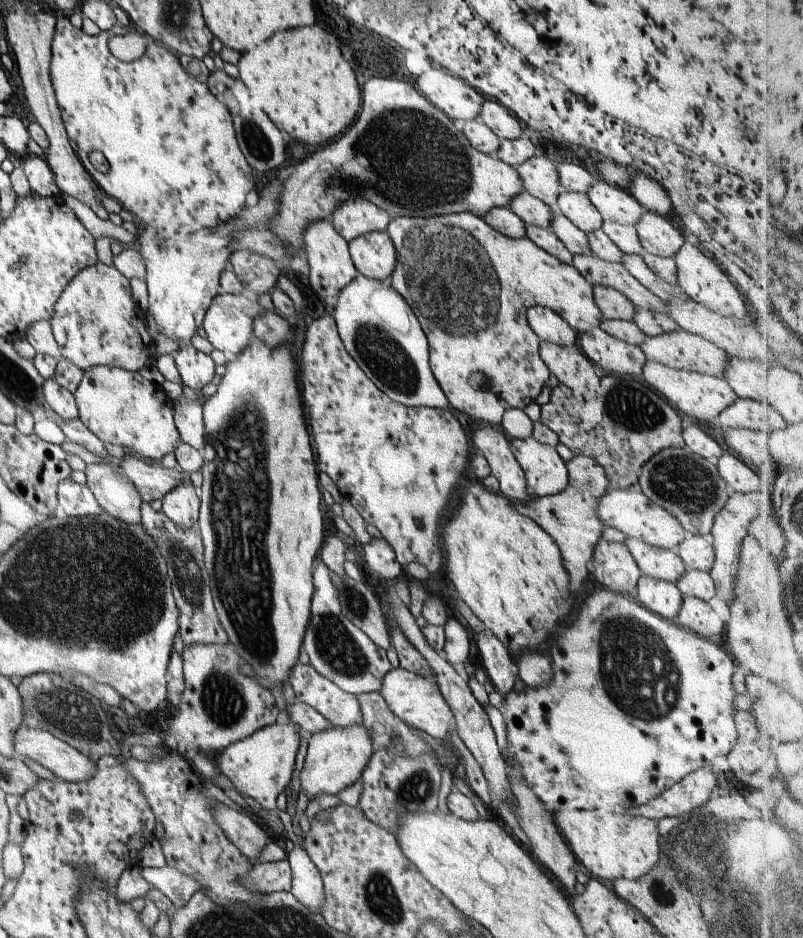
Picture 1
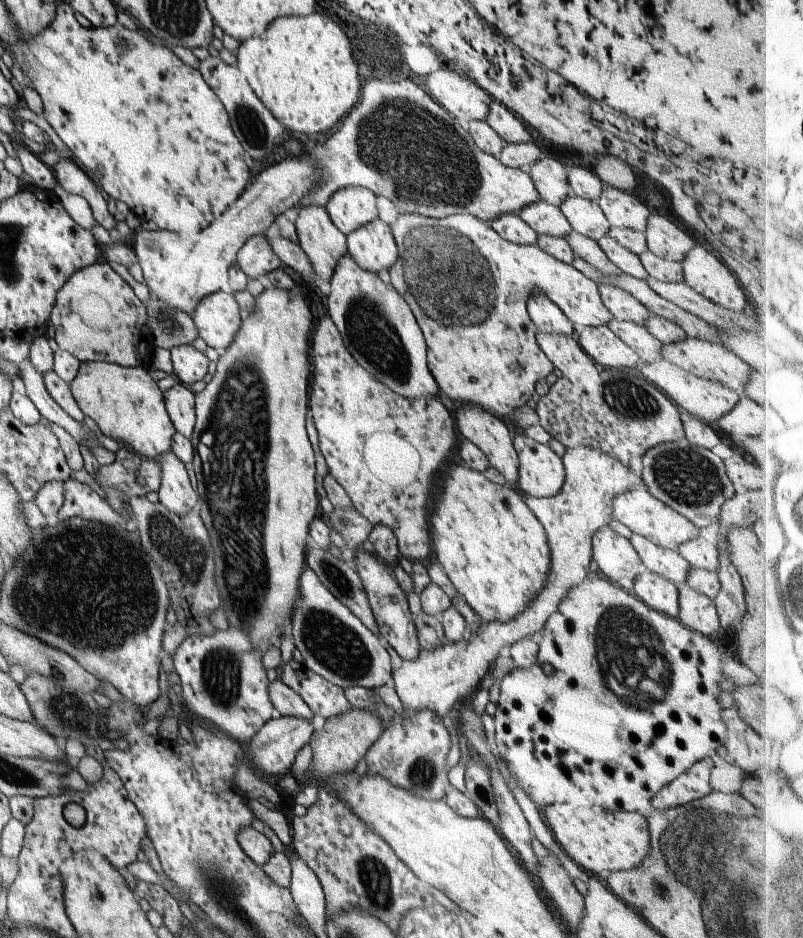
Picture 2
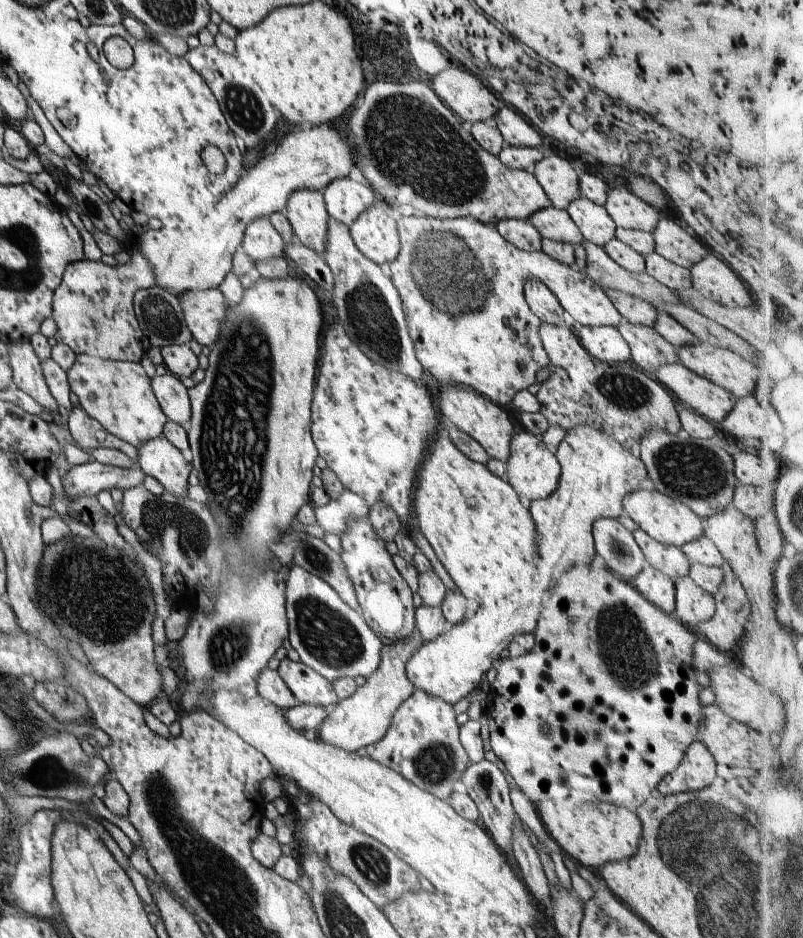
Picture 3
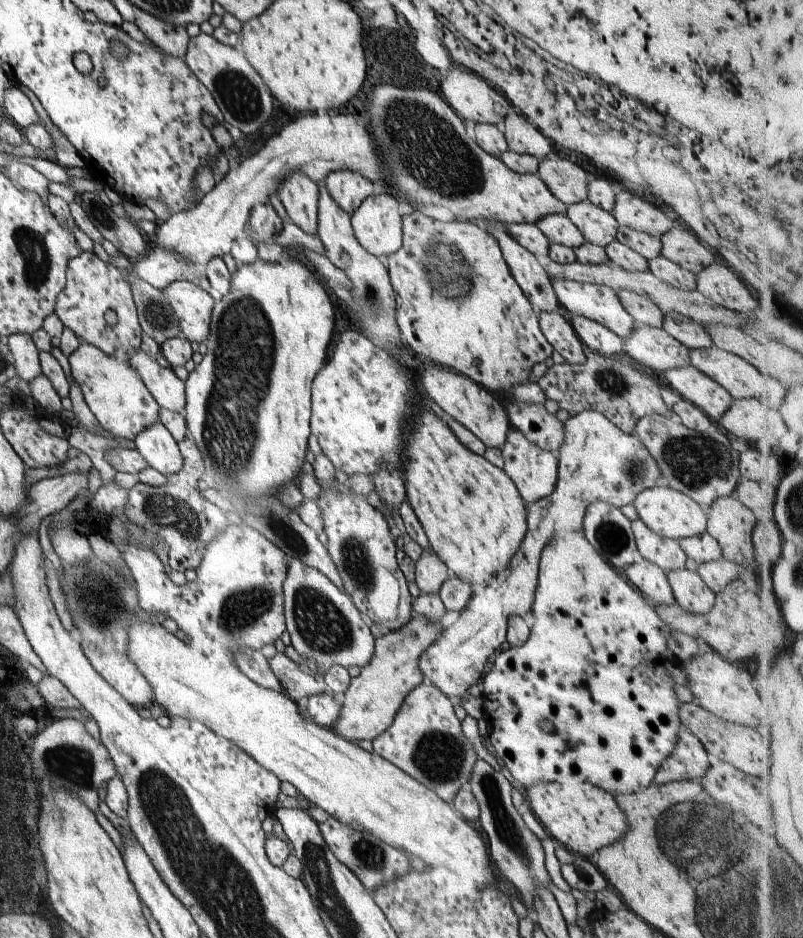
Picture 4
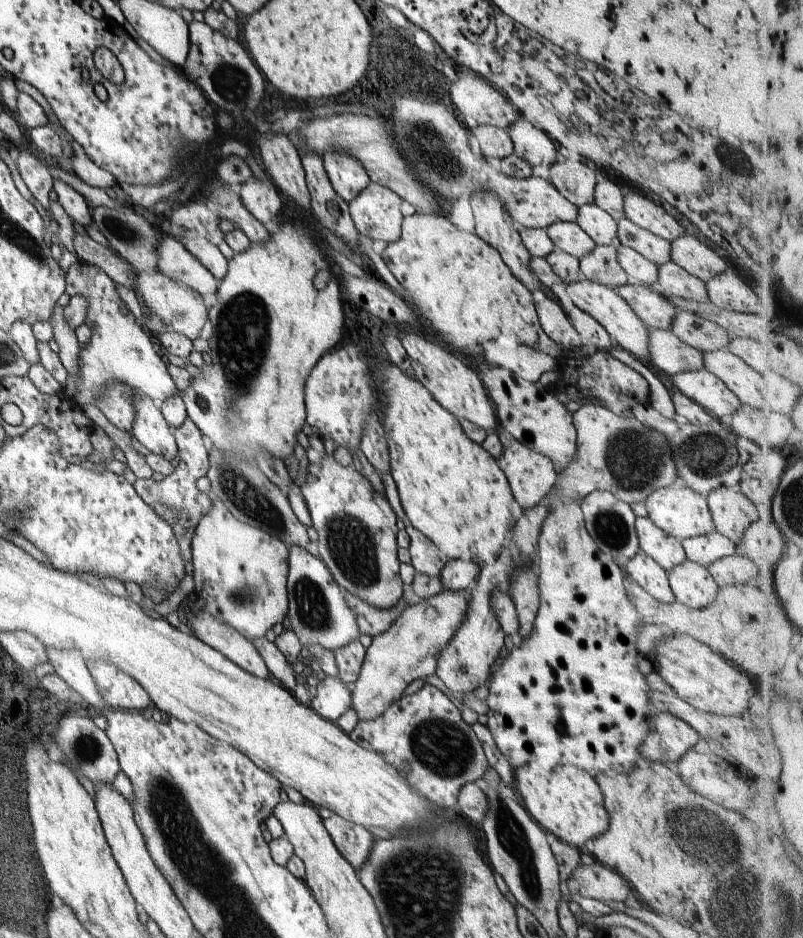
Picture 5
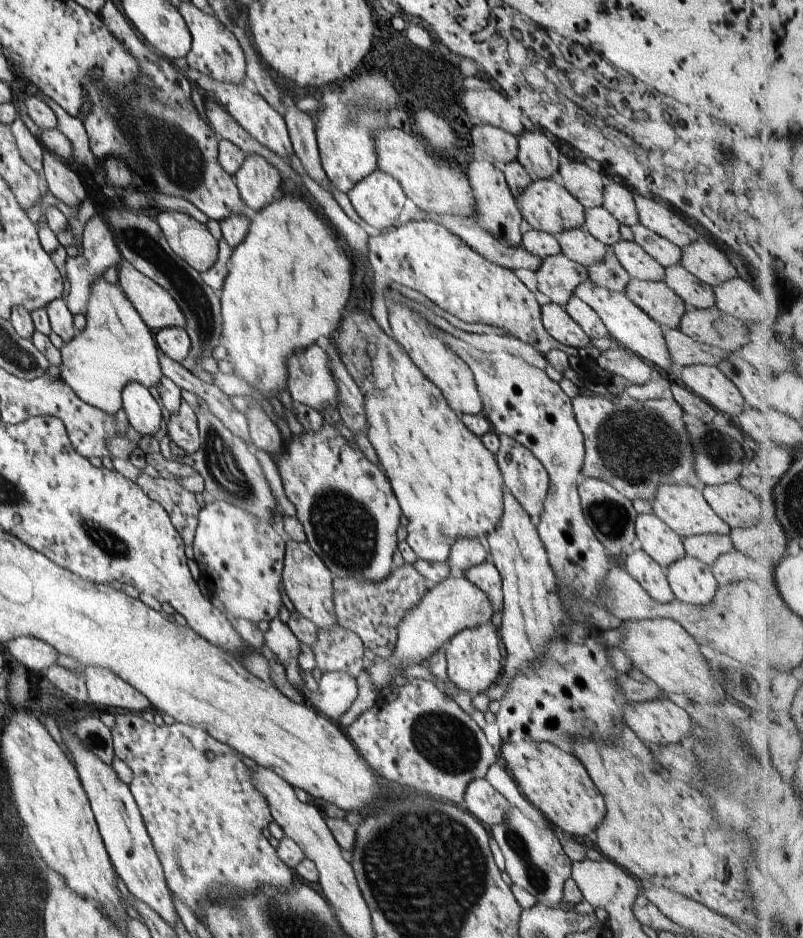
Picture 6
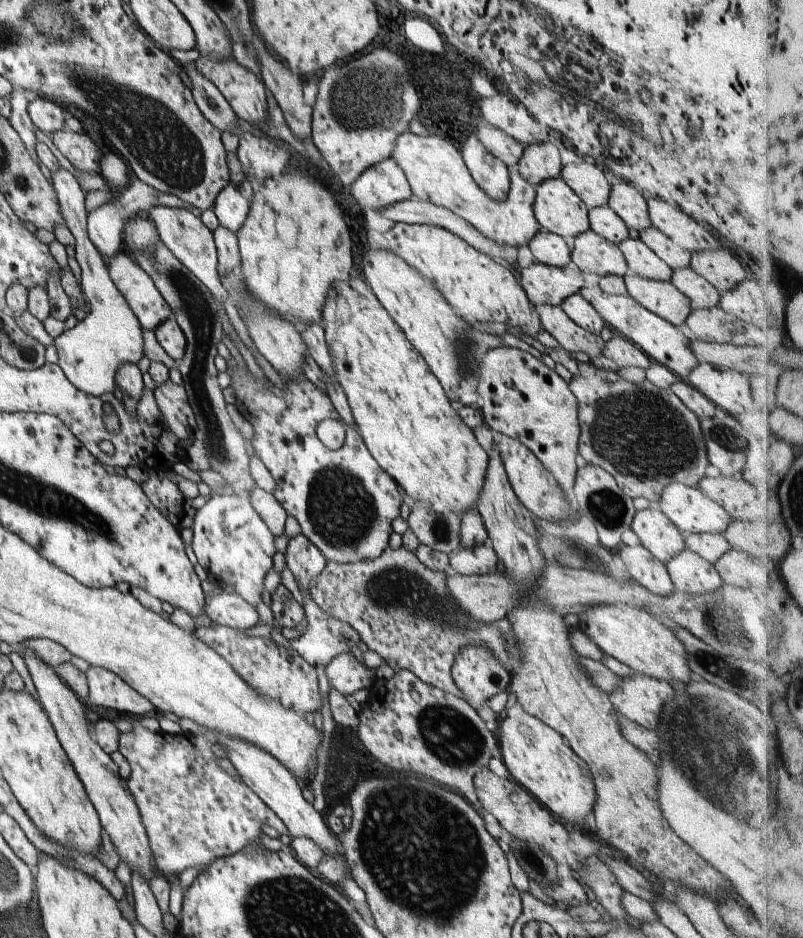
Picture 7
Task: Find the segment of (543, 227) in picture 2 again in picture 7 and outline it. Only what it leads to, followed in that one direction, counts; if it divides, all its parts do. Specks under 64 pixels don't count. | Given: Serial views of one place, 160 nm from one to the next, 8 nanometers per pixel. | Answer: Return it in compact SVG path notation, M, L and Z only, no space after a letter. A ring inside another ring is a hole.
M588 229L575 236L571 260L584 274L623 277L630 273L619 245Z

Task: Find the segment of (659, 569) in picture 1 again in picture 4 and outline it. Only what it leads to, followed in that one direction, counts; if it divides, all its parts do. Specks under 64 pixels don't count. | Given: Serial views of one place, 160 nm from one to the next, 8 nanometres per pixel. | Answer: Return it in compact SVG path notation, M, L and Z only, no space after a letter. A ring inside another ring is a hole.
M642 520L631 522L638 556L658 565L665 573L686 568L686 553L679 541L652 532Z

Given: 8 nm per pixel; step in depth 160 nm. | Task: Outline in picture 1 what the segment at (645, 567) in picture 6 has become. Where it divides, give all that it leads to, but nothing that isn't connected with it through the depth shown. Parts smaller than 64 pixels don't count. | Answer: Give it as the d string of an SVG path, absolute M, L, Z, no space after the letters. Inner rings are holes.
M642 574L637 582L636 594L647 609L676 621L684 597L676 583Z

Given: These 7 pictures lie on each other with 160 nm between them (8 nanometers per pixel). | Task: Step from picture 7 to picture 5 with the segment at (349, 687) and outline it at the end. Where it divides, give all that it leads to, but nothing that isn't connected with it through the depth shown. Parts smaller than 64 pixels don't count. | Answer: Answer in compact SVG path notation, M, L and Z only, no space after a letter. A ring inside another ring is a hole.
M326 675L312 688L310 707L320 717L336 723L351 706L351 692L339 677Z

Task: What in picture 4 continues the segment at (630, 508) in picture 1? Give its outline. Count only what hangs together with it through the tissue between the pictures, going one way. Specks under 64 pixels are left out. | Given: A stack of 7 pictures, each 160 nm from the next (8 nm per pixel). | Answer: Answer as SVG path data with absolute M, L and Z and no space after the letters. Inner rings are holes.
M649 488L643 490L634 499L634 508L636 508L639 519L660 536L671 538L679 541L686 537L697 537L707 532L707 515L702 510L701 506L687 494L671 489L664 488Z

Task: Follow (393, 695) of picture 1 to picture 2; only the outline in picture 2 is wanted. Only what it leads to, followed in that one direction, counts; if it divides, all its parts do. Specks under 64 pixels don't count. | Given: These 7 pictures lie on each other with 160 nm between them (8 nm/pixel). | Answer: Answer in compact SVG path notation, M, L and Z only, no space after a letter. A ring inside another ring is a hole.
M578 445L565 448L561 457L565 481L553 497L527 497L525 503L542 523L550 549L549 573L545 585L516 617L506 622L484 621L477 631L462 641L424 649L411 661L404 661L393 671L394 686L404 708L430 709L446 720L446 713L465 702L466 696L480 687L480 682L491 673L496 658L505 654L516 641L542 630L548 617L558 608L568 589L586 578L593 558L593 536L598 529L613 520L613 502L638 480L631 468L598 448Z

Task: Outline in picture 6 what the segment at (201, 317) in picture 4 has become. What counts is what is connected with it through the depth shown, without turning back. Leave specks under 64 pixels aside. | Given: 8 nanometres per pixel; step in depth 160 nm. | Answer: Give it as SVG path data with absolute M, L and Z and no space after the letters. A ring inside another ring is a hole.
M122 260L117 268L118 284L150 330L185 328L184 313L162 285L156 284L126 260Z

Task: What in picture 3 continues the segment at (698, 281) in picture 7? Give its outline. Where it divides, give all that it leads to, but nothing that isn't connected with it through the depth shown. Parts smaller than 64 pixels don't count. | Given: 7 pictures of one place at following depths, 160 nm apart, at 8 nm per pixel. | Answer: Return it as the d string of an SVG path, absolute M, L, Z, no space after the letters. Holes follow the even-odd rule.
M656 252L645 256L645 273L677 292L693 286L690 269L675 265Z

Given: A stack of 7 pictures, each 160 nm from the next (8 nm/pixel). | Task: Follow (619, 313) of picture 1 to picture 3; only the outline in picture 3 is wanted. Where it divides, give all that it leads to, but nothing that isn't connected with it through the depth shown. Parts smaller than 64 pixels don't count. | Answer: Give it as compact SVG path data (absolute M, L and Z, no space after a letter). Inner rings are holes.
M605 289L605 291L618 312L628 322L637 325L655 326L660 311L652 303L636 295L629 295L616 289Z

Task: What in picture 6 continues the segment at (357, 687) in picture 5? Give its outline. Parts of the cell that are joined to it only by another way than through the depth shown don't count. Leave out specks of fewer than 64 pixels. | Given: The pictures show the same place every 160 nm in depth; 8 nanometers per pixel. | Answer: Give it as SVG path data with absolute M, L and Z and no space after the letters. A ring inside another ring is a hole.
M452 574L445 578L437 585L430 586L428 592L423 596L423 599L418 606L410 609L406 616L402 619L399 626L399 639L395 644L394 652L386 658L379 658L372 663L368 663L367 671L376 690L381 692L381 689L392 684L392 678L401 673L402 666L410 663L423 664L426 659L429 659L438 649L446 646L455 634L461 630L474 628L490 622L493 614L493 606L491 605L488 595L478 585L470 582L464 576L454 577Z

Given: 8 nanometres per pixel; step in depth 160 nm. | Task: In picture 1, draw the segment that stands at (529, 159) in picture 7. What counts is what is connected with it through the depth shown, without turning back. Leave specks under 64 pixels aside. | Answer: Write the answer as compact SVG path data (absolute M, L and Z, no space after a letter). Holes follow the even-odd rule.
M492 100L483 102L479 119L482 120L494 134L501 139L514 140L520 138L524 132L520 129L520 122L512 116L504 106Z

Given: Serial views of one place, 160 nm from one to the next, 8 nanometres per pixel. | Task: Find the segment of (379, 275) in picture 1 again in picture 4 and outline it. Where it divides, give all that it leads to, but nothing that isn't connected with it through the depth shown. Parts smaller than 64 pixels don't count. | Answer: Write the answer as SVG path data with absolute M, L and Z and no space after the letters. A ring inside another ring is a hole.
M378 189L351 214L353 233L369 253L388 256L395 253L403 243L403 216L398 211L398 196L386 189Z

